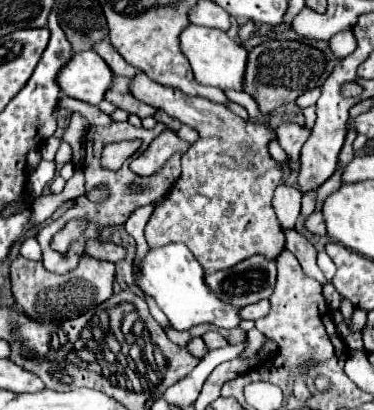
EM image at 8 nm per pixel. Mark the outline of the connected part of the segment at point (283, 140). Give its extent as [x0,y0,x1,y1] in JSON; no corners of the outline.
[276,123,310,163]

